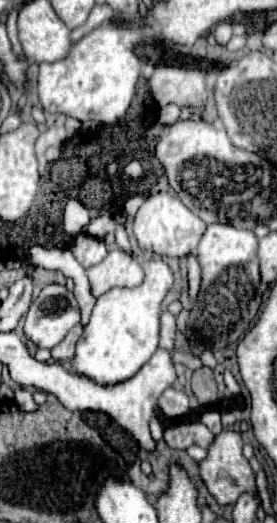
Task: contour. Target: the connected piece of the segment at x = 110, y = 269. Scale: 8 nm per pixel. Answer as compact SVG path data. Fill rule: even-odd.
M113 248L97 266L87 270L87 278L91 284L91 294L97 298L115 286L133 288L141 284L143 270L127 252Z

